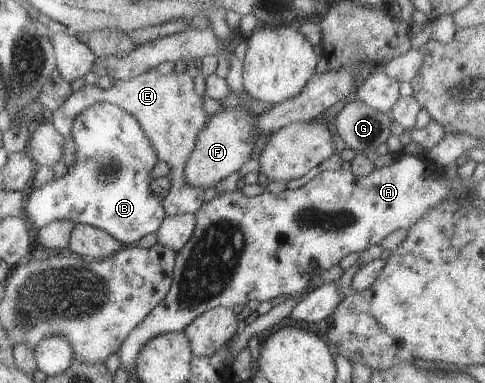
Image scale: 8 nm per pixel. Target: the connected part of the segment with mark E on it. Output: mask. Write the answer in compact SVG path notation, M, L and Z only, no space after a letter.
M154 69L142 72L132 79L116 80L113 85L105 90L95 85L84 84L78 91L71 91L63 102L46 114L56 131L63 137L63 152L61 158L52 169L54 175L62 175L60 163L70 167L74 163L75 145L71 141L70 128L73 117L86 109L90 104L106 102L126 110L140 124L147 140L154 148L157 161L164 161L169 167L168 178L171 181L167 195L161 201L166 216L176 214L192 214L204 201L204 194L200 188L193 188L183 182L183 169L189 153L193 150L195 137L198 131L210 117L202 111L202 98L196 95L193 78L186 71L182 74L159 74Z

